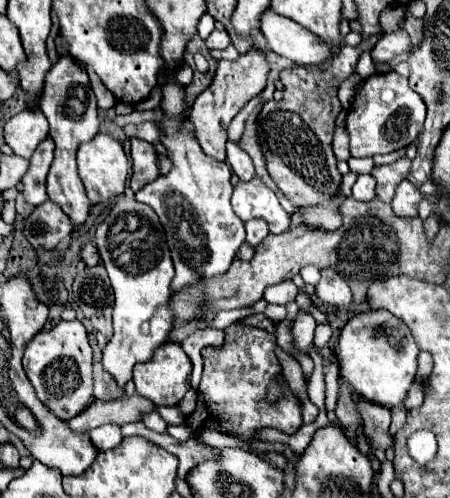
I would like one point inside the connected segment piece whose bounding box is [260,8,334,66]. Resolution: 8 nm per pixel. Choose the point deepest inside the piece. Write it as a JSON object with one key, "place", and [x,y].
{"place":[286,38]}

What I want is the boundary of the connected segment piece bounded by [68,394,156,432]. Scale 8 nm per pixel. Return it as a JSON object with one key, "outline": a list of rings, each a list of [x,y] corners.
{"outline":[[[134,394],[134,396],[122,396],[114,400],[96,400],[88,410],[68,420],[68,426],[74,432],[90,432],[102,424],[128,424],[138,422],[142,414],[152,412],[156,406],[152,400]]]}

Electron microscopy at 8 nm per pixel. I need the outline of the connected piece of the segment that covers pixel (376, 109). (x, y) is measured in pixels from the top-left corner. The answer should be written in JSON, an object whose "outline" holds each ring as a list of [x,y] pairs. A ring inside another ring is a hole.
{"outline":[[[396,72],[374,74],[362,82],[348,110],[346,130],[350,134],[350,154],[356,158],[364,158],[406,148],[408,144],[416,142],[424,118],[426,118],[426,104],[408,86],[408,78]]]}

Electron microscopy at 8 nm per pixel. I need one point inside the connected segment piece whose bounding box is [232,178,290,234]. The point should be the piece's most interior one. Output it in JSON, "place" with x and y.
{"place":[253,199]}

